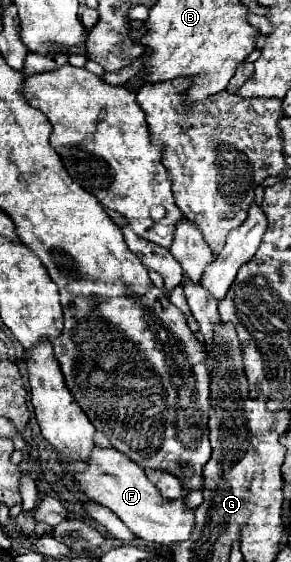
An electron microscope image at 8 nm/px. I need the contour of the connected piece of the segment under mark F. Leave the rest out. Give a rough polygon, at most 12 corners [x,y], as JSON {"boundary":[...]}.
{"boundary":[[94,446],[82,494],[136,538],[172,546],[194,528],[184,500],[164,500],[144,470]]}

